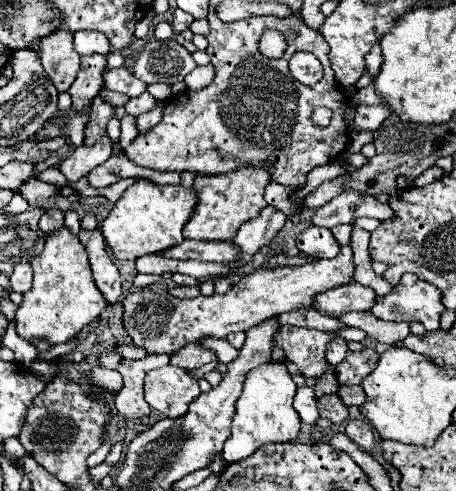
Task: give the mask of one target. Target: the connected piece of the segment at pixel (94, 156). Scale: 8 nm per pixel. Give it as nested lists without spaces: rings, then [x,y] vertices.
[[[105,134],[97,144],[93,146],[79,146],[71,152],[71,156],[59,166],[59,170],[65,174],[69,184],[75,184],[79,178],[87,176],[95,166],[103,164],[111,156],[111,138]]]

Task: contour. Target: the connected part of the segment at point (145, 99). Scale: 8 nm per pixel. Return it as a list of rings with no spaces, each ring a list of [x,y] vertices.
[[[145,92],[145,94],[137,96],[137,98],[129,98],[129,102],[125,104],[125,112],[131,114],[131,116],[139,116],[143,112],[153,110],[155,106],[157,106],[157,100],[149,92]]]

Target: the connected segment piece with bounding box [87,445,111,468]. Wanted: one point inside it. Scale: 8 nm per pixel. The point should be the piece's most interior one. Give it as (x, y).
(100, 454)

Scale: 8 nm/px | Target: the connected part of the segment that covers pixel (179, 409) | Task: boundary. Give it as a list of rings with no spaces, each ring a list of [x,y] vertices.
[[[171,364],[147,372],[143,392],[147,404],[167,418],[185,416],[187,406],[201,394],[199,382],[187,370]]]

